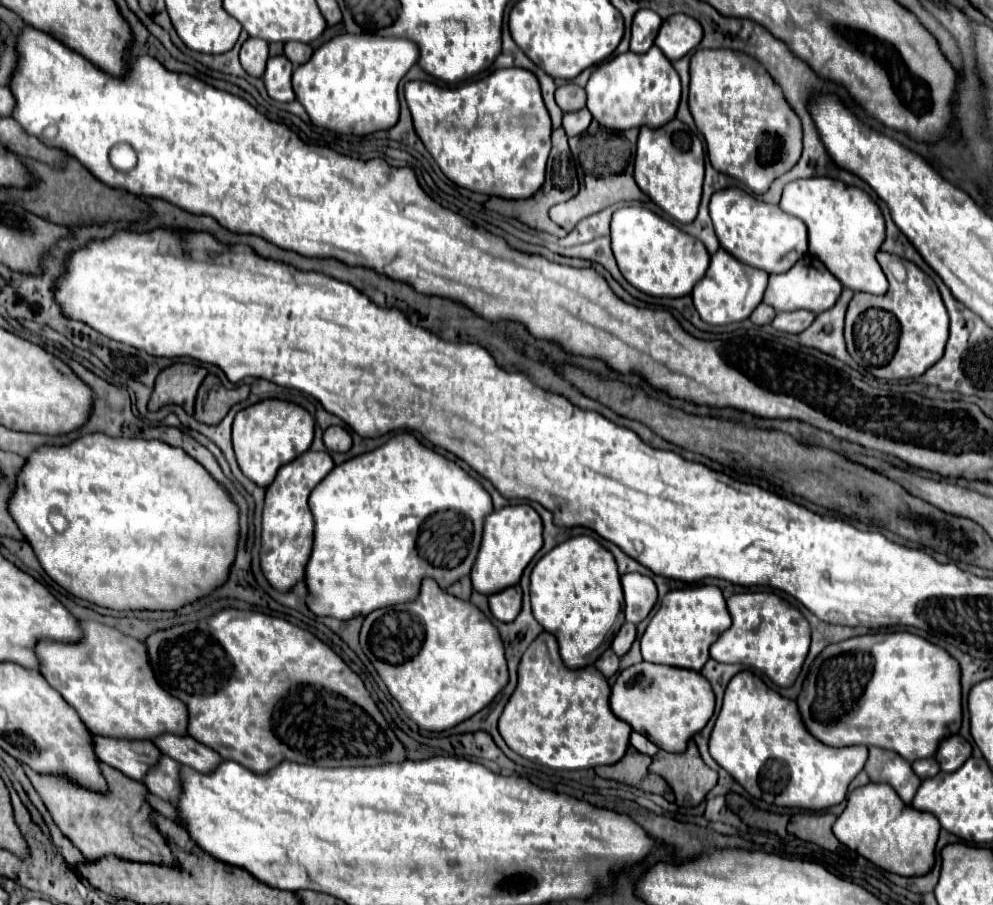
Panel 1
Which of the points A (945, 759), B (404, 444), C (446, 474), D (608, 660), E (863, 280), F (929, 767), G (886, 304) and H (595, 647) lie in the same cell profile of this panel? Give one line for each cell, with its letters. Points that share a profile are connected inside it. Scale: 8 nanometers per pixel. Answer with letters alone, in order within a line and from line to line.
A
B C
D
E
F
G
H

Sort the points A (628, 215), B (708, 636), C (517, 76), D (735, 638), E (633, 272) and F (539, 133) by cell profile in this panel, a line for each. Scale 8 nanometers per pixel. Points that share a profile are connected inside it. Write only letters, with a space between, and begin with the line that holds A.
A E
B
C F
D

